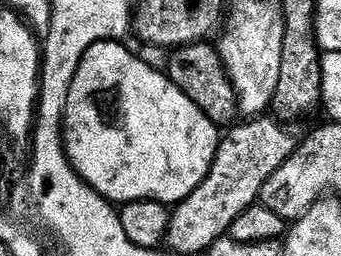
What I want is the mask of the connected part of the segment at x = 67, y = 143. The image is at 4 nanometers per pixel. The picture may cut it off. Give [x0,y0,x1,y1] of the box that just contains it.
[62,39,222,207]

